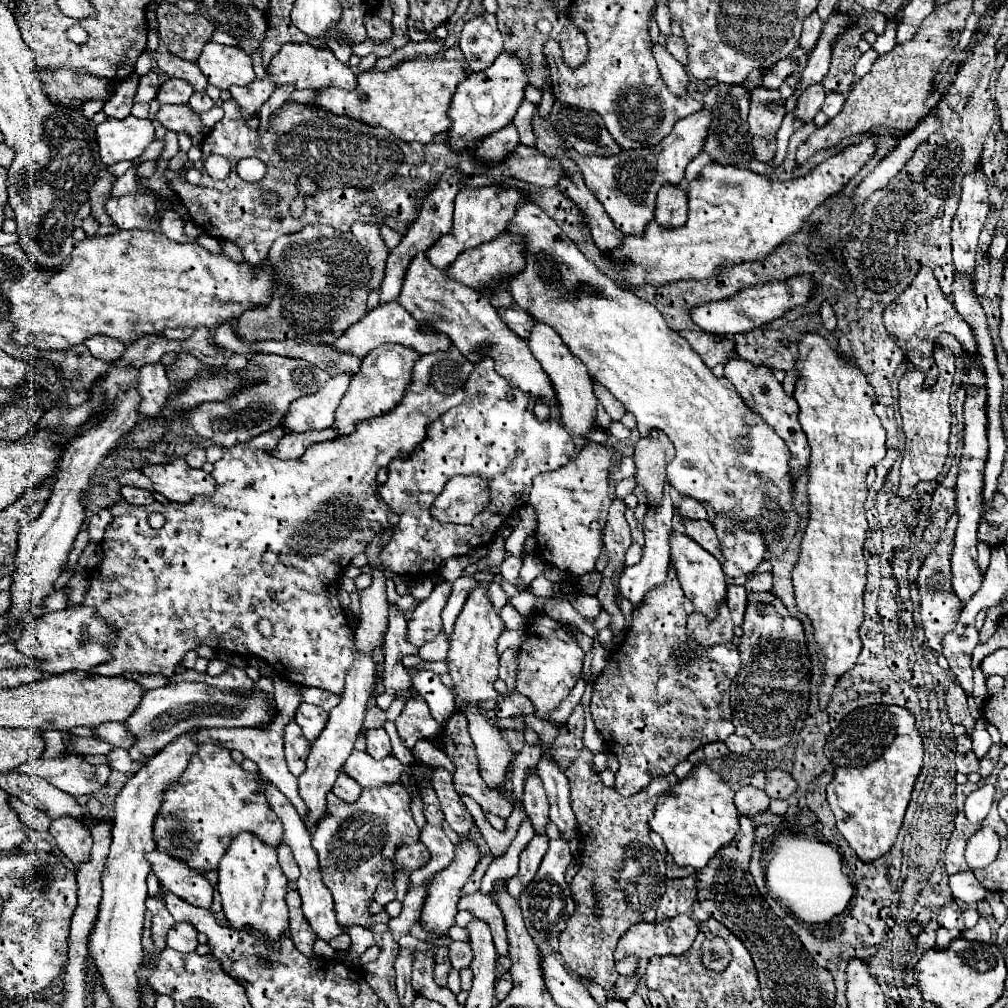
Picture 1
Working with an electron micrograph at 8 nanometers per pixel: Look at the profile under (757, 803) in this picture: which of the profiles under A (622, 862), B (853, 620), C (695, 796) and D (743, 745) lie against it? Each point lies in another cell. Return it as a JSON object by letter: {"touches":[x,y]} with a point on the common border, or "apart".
{"A":"apart","B":"apart","C":{"touches":[735,804]},"D":"apart"}

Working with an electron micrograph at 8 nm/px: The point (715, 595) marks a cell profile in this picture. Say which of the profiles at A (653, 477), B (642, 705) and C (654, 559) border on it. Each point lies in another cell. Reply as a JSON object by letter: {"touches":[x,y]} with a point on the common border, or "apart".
{"A":"apart","B":{"touches":[678,580]},"C":{"touches":[669,549]}}

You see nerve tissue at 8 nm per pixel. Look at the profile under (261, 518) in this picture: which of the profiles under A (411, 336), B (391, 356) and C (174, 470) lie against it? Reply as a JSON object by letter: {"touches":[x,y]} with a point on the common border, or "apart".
{"A":{"touches":[437,351]},"B":{"touches":[389,410]},"C":{"touches":[198,496]}}

